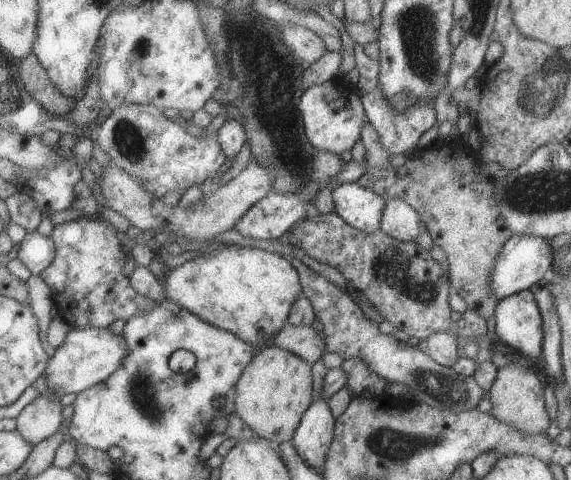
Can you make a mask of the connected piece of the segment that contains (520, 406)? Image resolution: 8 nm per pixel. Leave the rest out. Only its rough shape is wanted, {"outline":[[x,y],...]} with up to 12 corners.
{"outline":[[512,363],[497,369],[492,415],[524,435],[551,419],[542,381]]}

